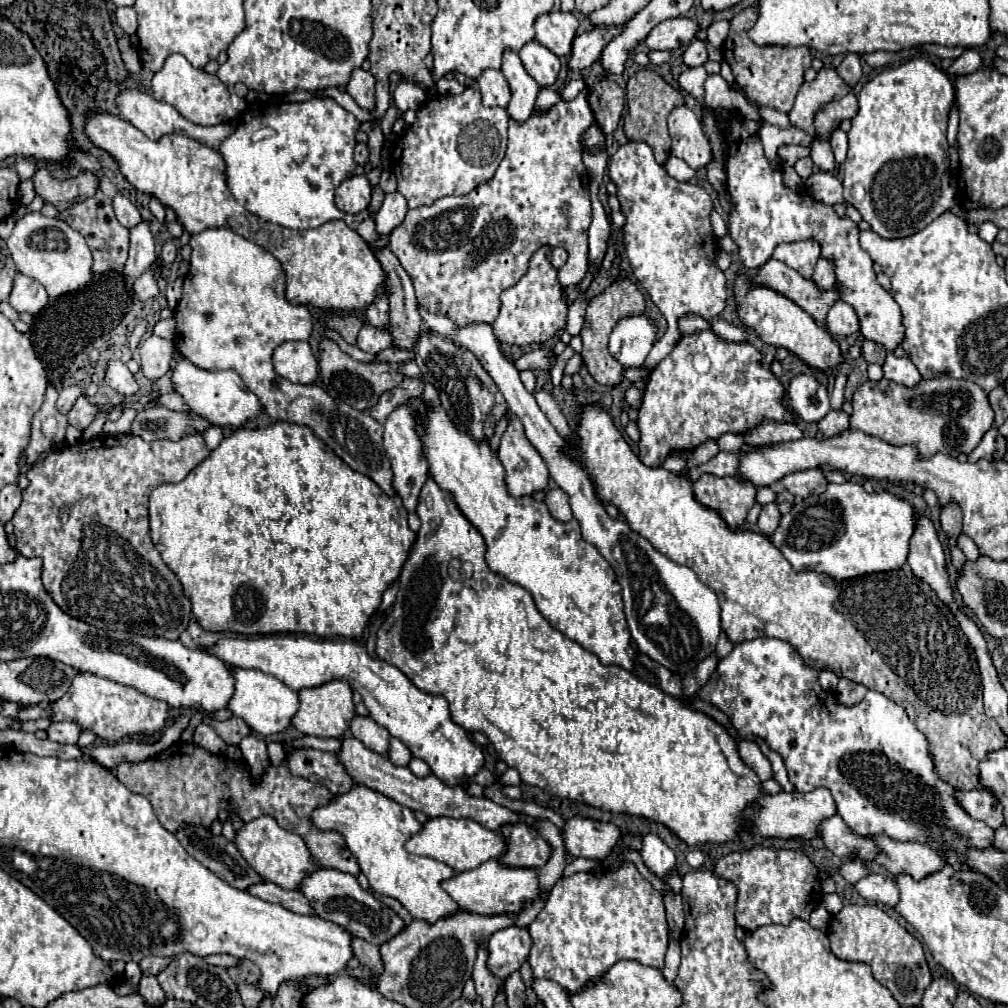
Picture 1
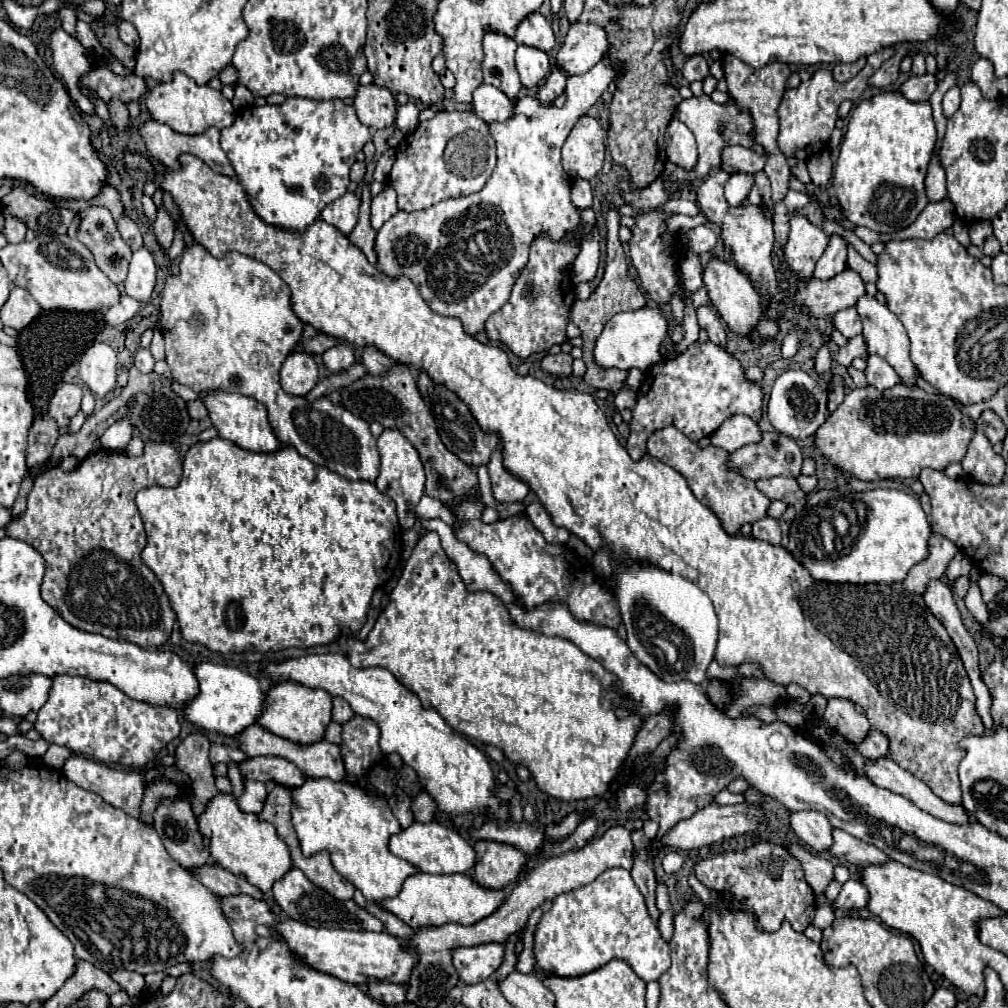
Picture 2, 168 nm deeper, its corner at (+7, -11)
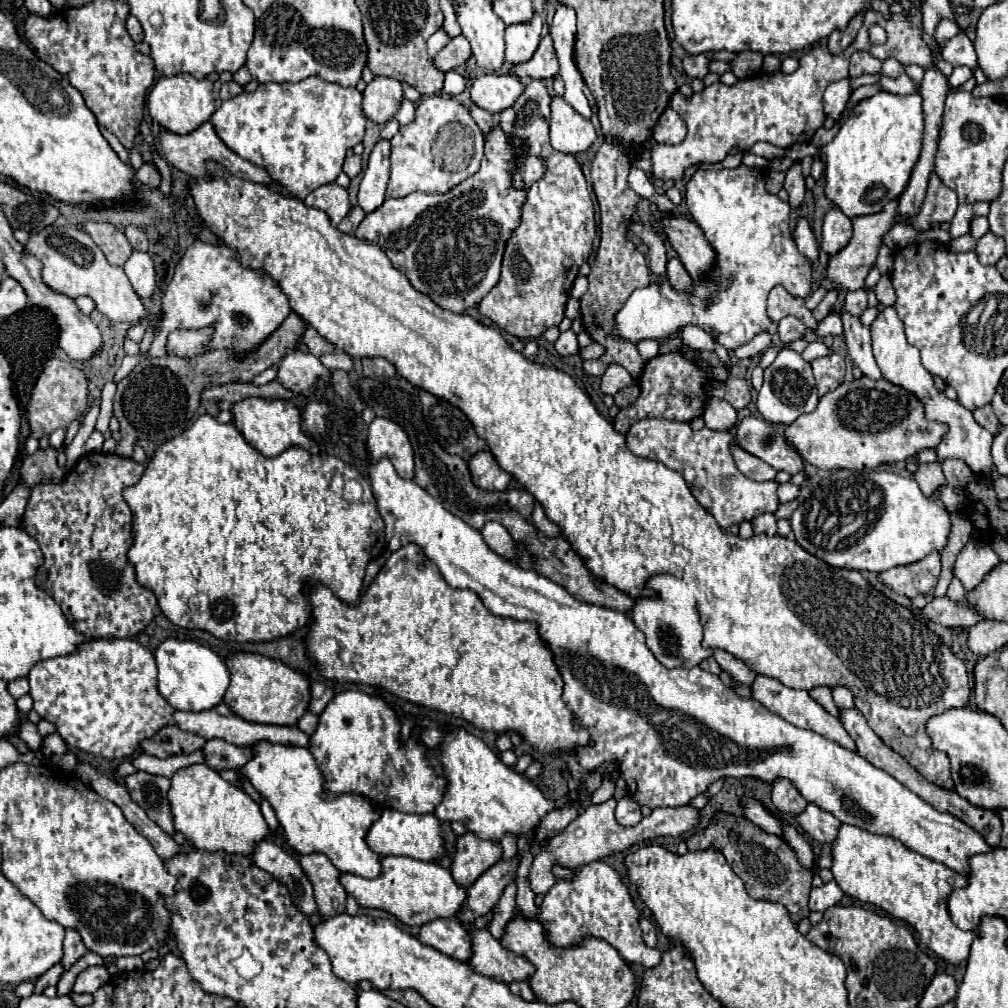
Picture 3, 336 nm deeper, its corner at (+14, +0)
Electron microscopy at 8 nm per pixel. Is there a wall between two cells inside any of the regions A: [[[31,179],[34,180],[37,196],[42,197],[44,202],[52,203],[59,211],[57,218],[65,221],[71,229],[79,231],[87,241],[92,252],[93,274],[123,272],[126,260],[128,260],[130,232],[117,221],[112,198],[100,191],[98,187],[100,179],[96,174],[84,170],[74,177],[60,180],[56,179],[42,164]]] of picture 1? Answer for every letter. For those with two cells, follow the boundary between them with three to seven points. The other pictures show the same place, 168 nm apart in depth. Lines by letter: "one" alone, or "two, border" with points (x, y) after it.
A: two, border (98, 187), (93, 195), (59, 211)

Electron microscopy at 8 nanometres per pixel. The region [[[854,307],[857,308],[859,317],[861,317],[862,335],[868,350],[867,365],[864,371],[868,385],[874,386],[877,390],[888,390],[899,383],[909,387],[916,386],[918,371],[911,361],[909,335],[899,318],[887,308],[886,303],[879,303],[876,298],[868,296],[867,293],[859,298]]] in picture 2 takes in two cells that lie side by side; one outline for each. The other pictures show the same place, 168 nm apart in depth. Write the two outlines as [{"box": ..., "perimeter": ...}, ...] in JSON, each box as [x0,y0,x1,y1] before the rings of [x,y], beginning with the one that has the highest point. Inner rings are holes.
[{"box":[854,293,919,386],"perimeter":[[[867,293],[859,298],[857,305],[854,307],[857,308],[859,317],[861,317],[862,335],[866,341],[868,355],[877,355],[886,360],[905,386],[916,386],[916,380],[919,376],[918,371],[913,361],[911,361],[909,335],[899,318],[887,308],[886,303],[879,303],[876,298],[868,296]]]},{"box":[864,355,901,390],"perimeter":[[[868,355],[866,361],[864,374],[868,385],[874,386],[877,390],[888,390],[901,383],[898,374],[886,360],[877,355]]]}]

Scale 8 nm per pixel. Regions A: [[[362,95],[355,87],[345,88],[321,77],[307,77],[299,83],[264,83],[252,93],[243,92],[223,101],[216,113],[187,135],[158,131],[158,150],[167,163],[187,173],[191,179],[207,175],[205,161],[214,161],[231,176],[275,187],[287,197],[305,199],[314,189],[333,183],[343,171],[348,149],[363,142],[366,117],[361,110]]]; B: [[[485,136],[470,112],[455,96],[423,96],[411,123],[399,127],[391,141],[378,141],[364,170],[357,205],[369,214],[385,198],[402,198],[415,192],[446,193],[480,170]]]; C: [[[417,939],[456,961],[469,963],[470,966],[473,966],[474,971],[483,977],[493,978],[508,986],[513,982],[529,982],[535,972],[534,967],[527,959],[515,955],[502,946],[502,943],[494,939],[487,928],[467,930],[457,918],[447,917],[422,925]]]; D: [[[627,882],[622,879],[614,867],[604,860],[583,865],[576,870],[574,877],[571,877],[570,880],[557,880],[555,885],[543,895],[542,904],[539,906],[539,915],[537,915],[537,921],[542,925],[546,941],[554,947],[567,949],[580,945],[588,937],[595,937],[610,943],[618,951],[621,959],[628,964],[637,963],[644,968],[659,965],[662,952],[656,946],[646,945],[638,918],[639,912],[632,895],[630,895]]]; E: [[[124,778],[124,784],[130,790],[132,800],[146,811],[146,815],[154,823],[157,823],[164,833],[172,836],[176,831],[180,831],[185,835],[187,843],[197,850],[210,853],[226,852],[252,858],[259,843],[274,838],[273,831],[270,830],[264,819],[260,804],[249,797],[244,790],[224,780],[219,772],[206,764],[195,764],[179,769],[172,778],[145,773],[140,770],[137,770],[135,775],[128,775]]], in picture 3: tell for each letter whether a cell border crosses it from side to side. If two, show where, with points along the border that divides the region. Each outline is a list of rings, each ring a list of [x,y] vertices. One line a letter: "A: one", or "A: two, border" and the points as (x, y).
A: two, border (210, 120), (217, 136), (238, 155), (261, 167), (267, 173), (272, 185)
B: two, border (389, 142), (389, 178), (385, 197)
C: two, border (469, 930), (473, 951), (469, 962)
D: one
E: two, border (170, 778), (167, 796), (173, 817), (173, 826), (176, 830)

